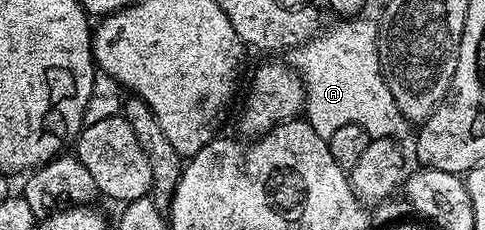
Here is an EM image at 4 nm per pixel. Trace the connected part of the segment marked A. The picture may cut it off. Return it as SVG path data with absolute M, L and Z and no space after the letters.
M354 17L342 21L331 31L323 30L307 43L293 48L288 55L290 66L302 78L306 89L304 118L327 141L340 125L353 123L365 129L371 139L393 137L402 141L412 131L382 76L378 60L378 23L366 18Z

